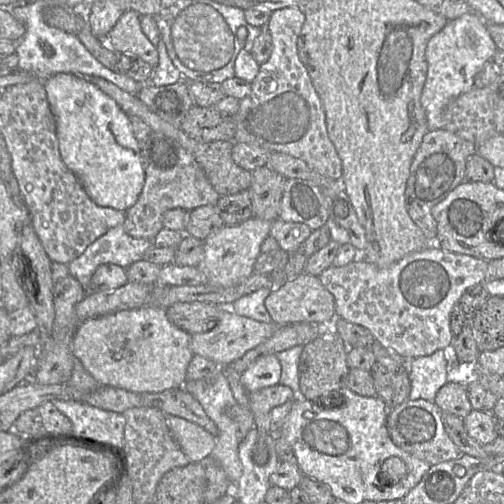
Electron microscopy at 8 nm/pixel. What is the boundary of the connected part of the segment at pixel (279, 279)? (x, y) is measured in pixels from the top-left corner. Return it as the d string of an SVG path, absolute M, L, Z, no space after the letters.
M270 235L264 240L254 265L254 272L272 277L279 285L285 281L285 266L289 254Z

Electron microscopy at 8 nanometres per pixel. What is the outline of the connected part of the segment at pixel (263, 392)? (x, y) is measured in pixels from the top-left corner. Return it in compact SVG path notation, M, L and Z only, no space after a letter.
M279 383L248 393L250 409L254 416L254 428L262 435L269 435L270 412L273 408L297 397L291 388Z

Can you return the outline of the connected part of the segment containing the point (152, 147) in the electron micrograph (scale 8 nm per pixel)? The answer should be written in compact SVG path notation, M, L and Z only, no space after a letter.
M152 131L140 148L145 172L143 189L136 203L126 211L125 232L133 238L153 240L163 228L162 216L171 209L191 211L201 206L216 205L219 199L193 154L173 139Z

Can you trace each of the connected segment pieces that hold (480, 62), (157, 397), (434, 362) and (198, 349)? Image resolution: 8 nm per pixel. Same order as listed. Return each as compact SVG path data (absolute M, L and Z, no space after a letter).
M475 12L466 13L433 35L425 48L427 76L421 93L428 131L443 129L443 113L447 105L459 95L474 88L474 79L481 68L491 61L497 51L487 23Z
M184 387L168 389L159 393L143 393L144 407L160 409L166 416L177 416L196 423L213 437L218 435L216 424L208 417L203 407Z
M437 350L431 355L404 360L410 377L409 400L433 401L438 390L445 385L449 364L449 352Z
M222 308L218 324L210 331L191 336L191 349L194 355L210 359L220 367L242 358L249 350L270 338L278 329L274 323L263 323L235 314L230 308Z

